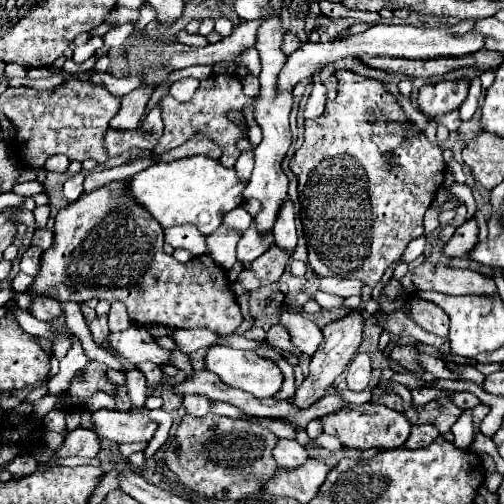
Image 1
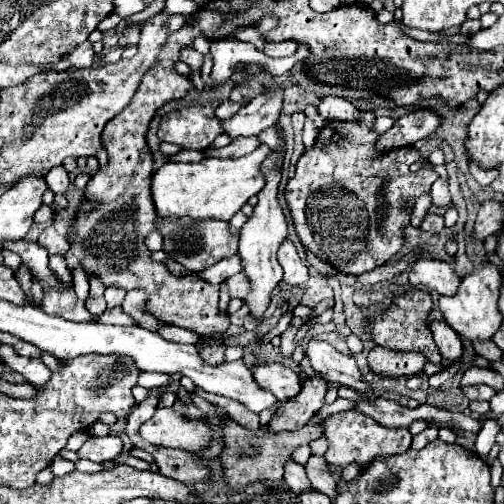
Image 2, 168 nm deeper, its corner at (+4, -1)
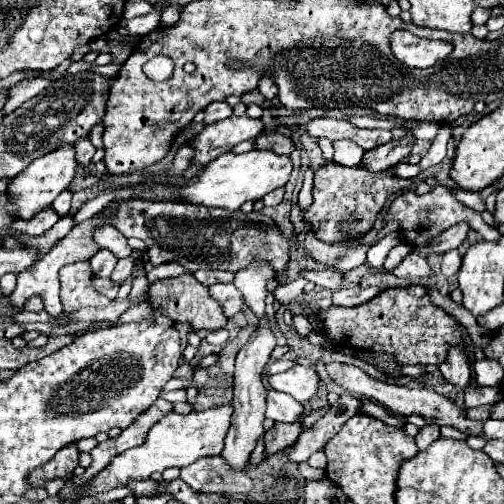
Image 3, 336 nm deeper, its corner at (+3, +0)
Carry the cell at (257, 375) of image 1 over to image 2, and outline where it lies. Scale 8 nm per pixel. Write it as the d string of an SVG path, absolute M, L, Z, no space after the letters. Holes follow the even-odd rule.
M266 363L266 365L254 365L252 367L254 379L262 389L272 391L278 401L288 401L300 393L300 375L296 375L292 369L280 365L280 363Z

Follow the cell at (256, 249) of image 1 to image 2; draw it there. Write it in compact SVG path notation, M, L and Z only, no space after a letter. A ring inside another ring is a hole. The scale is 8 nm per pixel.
M232 255L232 257L226 257L226 259L214 263L210 269L204 269L204 271L198 273L198 275L200 275L204 281L210 281L212 285L220 285L226 277L236 275L240 269L242 269L240 257L238 257L238 255Z

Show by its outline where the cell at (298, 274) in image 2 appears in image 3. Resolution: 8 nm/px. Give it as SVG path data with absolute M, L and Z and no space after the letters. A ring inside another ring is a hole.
M301 268L301 270L299 270L299 276L305 278L307 282L319 284L319 286L329 288L329 290L339 290L341 284L343 284L341 274L331 272L331 270L307 270L307 268Z

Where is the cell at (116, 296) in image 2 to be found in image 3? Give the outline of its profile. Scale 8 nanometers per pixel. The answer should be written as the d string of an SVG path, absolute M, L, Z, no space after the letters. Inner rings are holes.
M131 258L119 260L117 266L115 266L115 270L113 270L113 274L111 274L111 280L117 282L117 284L123 284L123 282L129 278L131 268L133 268L133 260L131 260Z

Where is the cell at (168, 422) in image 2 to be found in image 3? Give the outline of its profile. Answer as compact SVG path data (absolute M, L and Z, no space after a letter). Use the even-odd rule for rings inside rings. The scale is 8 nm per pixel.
M229 404L211 408L211 410L203 410L203 412L193 410L185 416L177 414L177 412L165 414L147 432L145 444L115 456L115 460L91 480L89 494L99 494L99 492L107 492L111 488L123 486L123 484L127 484L129 478L131 480L145 480L153 472L163 472L165 468L171 468L171 466L183 468L183 466L193 464L197 458L221 454L223 440L225 440L225 434L229 430L229 424L231 424L231 414L233 414L233 408Z

